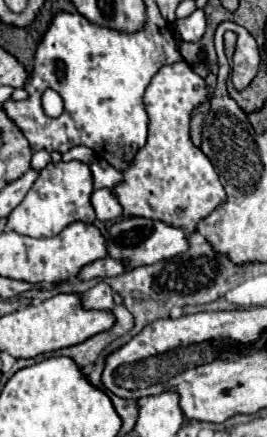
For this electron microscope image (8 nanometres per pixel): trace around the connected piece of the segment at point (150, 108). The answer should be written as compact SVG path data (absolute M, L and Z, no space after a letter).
M185 60L165 64L157 70L143 96L149 116L147 144L139 148L133 162L123 172L123 184L113 188L125 216L163 220L181 226L187 236L191 236L197 222L209 216L225 200L225 190L213 164L189 138L189 116L205 98L207 90L203 78L195 74Z

